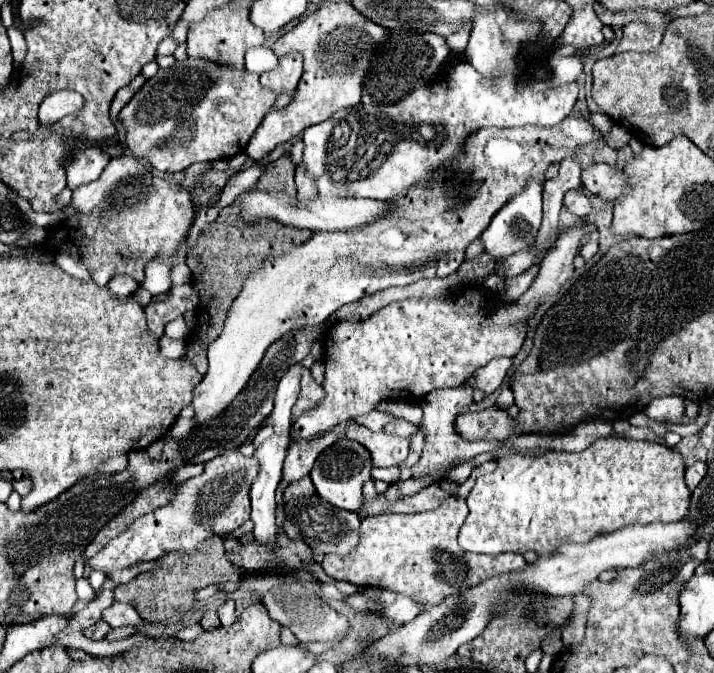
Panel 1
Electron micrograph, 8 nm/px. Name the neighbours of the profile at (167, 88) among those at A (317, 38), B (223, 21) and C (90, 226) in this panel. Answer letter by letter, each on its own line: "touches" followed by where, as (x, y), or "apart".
A: touches (256, 130)
B: touches (217, 62)
C: touches (140, 158)

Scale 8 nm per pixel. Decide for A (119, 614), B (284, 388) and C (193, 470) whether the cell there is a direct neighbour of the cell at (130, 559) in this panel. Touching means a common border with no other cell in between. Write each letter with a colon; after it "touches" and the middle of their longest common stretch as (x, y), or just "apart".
A: apart
B: touches (251, 485)
C: touches (195, 475)

